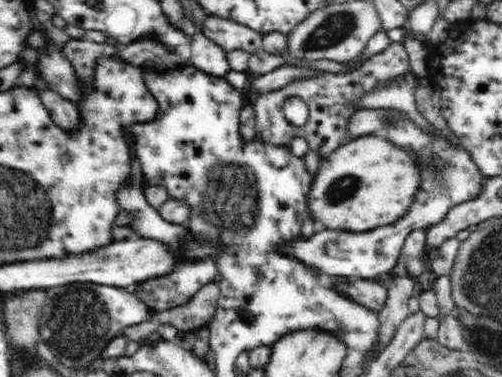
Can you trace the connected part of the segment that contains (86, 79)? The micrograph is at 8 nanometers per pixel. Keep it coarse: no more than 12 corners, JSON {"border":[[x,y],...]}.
{"border":[[70,40],[62,55],[90,88],[96,63],[120,49],[108,43]]}

